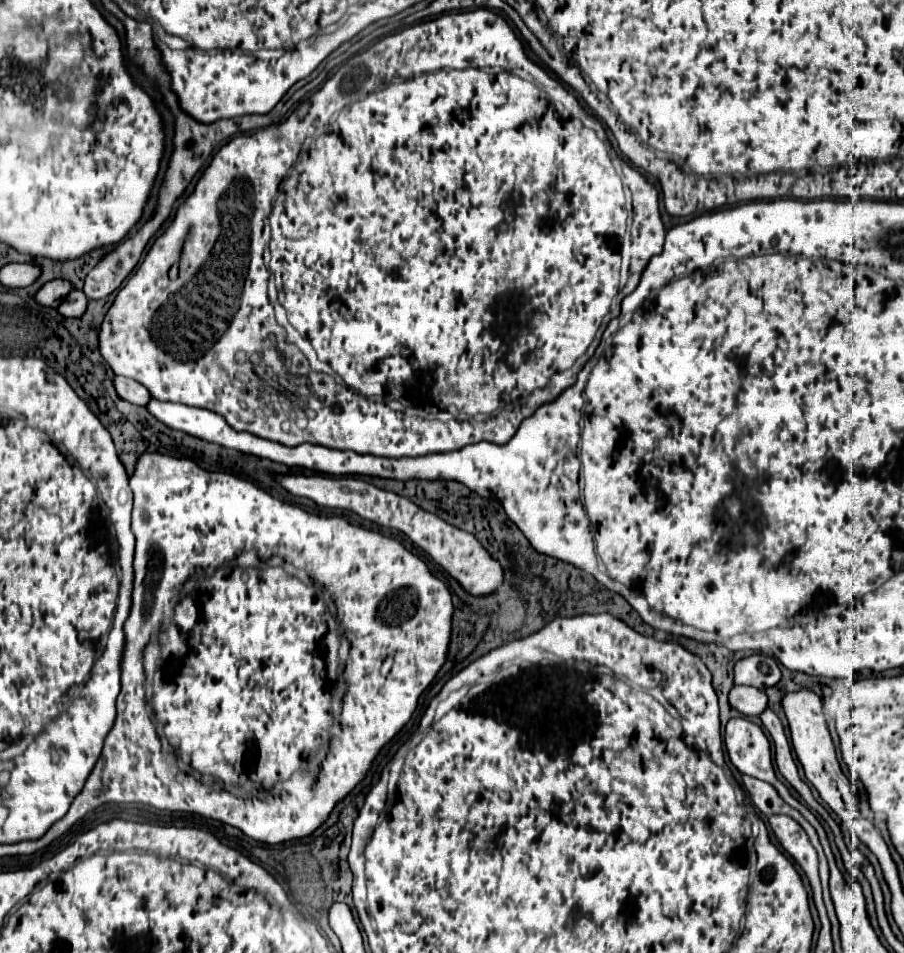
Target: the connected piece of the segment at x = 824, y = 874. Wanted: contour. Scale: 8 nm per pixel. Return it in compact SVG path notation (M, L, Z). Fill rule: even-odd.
M745 775L745 777L743 777L743 787L745 787L745 791L749 793L753 805L755 805L763 815L767 815L767 817L771 817L771 815L789 815L791 819L795 819L795 821L805 829L805 833L809 835L809 841L813 843L813 847L817 849L817 855L819 855L819 877L821 877L821 887L823 887L823 901L825 901L827 911L833 913L833 903L831 903L829 887L827 887L829 869L827 869L827 861L825 861L825 855L823 855L823 849L821 849L821 845L819 845L819 839L817 839L815 829L799 815L799 811L795 811L793 807L789 807L789 805L777 795L777 791L775 791L769 783Z

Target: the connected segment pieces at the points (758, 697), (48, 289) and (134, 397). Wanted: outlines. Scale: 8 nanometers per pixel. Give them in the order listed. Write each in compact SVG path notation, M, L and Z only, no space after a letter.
M735 685L729 693L729 703L739 713L749 715L749 717L757 717L757 715L761 715L761 711L767 709L767 695L755 687Z
M55 279L55 281L49 281L45 283L39 293L37 293L37 303L41 305L47 305L47 307L59 307L65 299L65 295L69 295L69 291L73 289L73 285L65 279Z
M115 377L115 389L121 399L125 399L133 405L139 405L139 407L147 407L147 403L151 399L149 391L139 381L133 381L127 377Z

